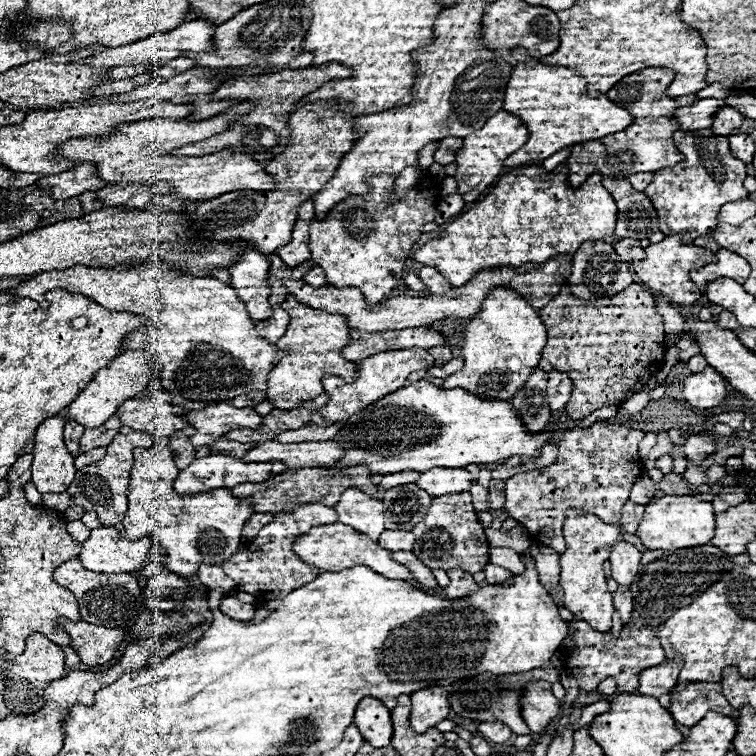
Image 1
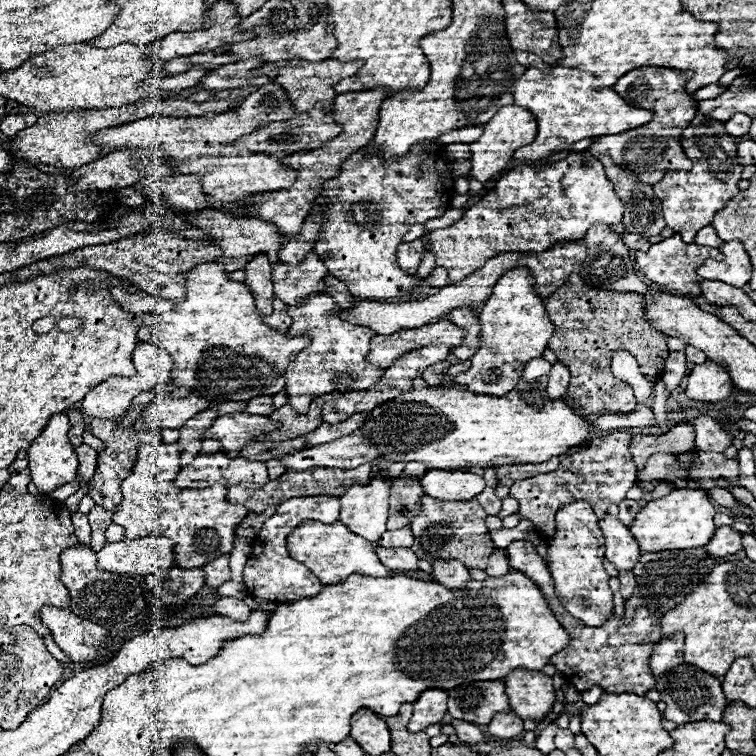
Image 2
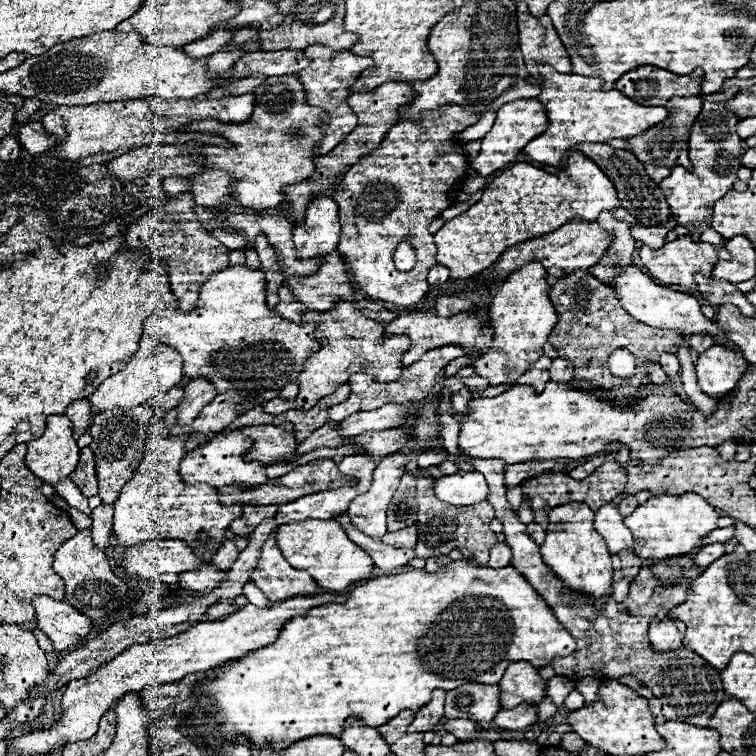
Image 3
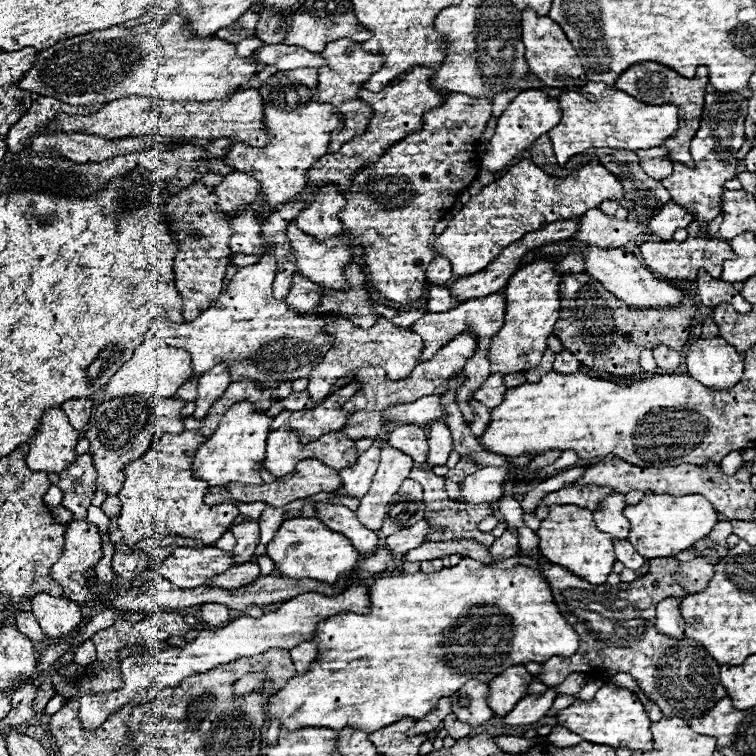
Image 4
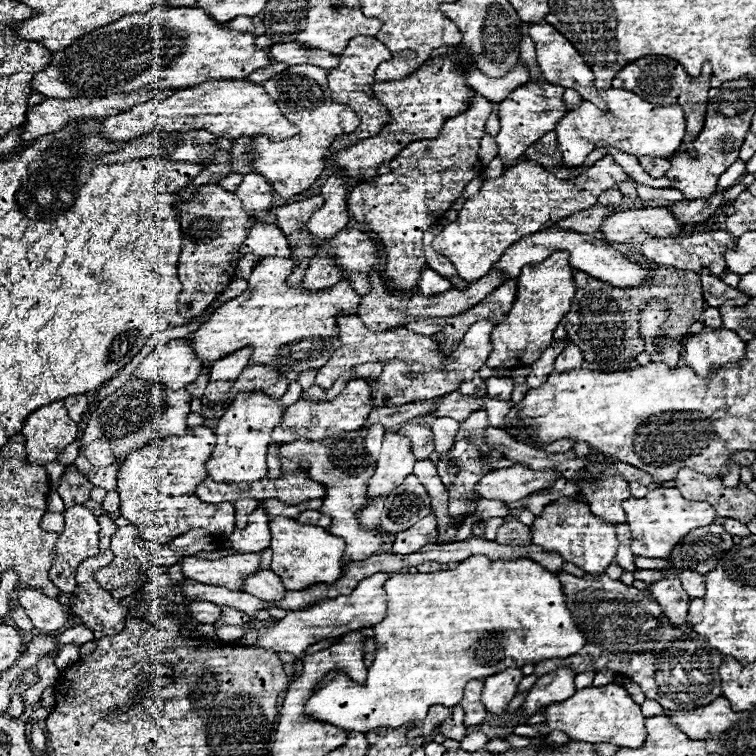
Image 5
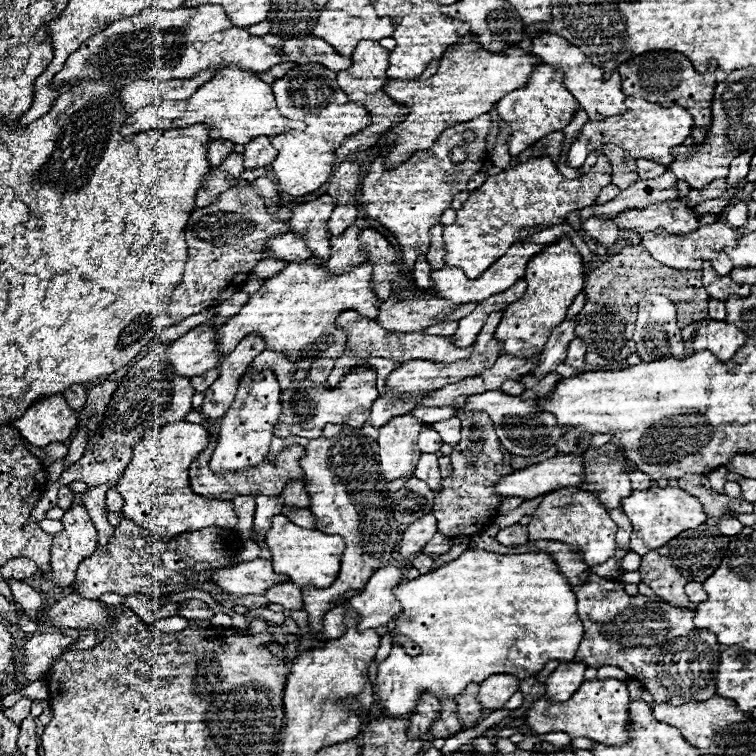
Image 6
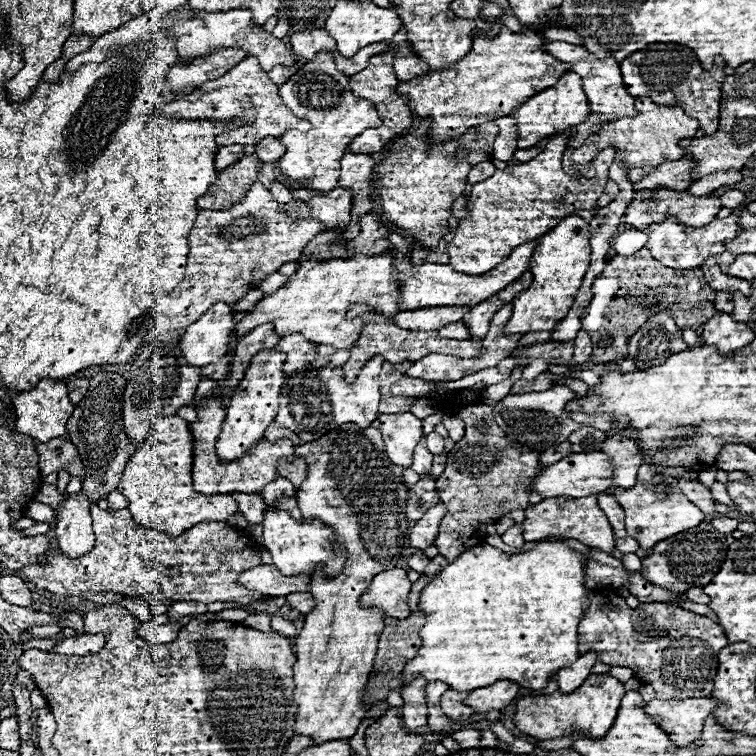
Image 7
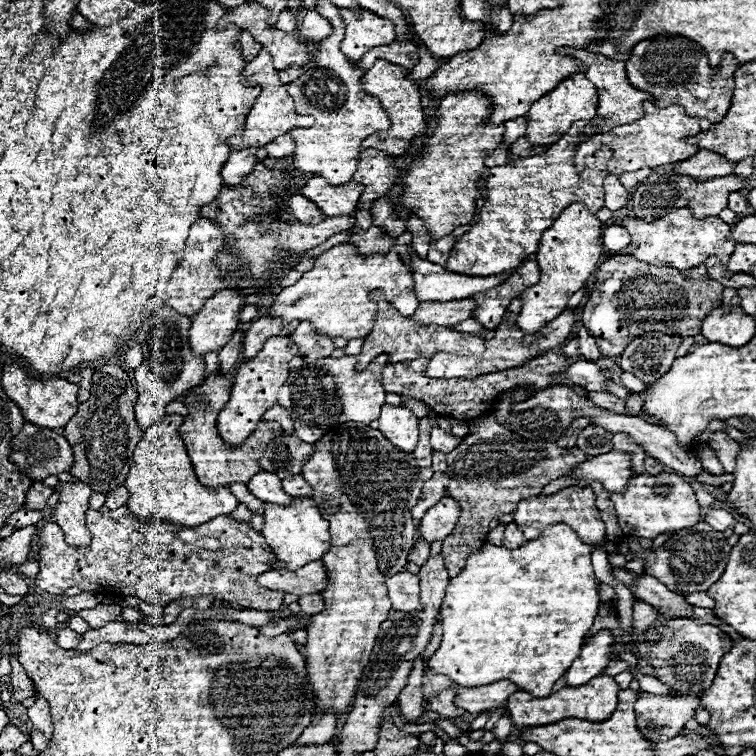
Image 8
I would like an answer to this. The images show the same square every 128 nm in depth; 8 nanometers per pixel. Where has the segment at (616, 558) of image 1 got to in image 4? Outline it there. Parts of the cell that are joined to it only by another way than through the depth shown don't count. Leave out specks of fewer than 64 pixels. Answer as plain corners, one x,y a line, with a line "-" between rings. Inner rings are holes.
612,492
608,494
598,508
594,510
594,520
598,530
612,534
612,538
620,538
626,540
628,538
628,530
630,530
630,522
622,516
626,502
624,502
624,494
620,492

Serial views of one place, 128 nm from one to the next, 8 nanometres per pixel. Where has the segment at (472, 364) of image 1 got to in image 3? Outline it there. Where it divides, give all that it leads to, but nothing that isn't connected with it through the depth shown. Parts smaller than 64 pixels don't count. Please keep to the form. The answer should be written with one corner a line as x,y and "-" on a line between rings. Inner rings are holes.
532,262
512,272
492,298
490,320
494,328
494,342
486,356
480,356
472,366
482,378
490,380
492,386
514,382
544,354
542,346
558,322
558,314
552,308
548,290
550,286
546,282
544,266

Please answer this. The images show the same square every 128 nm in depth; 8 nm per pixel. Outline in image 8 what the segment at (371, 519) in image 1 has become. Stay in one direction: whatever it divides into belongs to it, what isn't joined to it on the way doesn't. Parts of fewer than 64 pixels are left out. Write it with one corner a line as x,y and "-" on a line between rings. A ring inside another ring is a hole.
382,406
382,414
378,418
380,432
400,450
414,452
418,442
418,418
404,406

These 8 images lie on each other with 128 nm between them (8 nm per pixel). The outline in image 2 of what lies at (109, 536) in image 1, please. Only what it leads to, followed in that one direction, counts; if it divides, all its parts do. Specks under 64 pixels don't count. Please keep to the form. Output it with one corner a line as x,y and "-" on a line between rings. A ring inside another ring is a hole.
162,534
144,536
138,540
122,540
106,544
98,554
98,566
114,574
168,574
176,566
174,542

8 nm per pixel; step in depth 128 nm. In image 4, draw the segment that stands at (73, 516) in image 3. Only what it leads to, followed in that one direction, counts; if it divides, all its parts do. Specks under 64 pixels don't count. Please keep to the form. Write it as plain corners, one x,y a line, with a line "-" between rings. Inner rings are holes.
82,454
68,466
68,470
62,470
58,480
58,488
64,494
62,506
68,508
74,518
86,518
88,508
92,506
92,496
96,492
96,472
92,466
92,456

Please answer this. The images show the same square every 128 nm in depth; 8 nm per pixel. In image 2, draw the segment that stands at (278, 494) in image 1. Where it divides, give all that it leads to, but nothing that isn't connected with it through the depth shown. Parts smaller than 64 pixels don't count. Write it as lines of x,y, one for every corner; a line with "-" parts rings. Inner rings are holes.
370,464
358,466
356,470
302,470
302,472
286,470
280,478
270,480
266,484
244,482
230,486
226,498
232,504
240,504
250,508
250,512
260,512
270,504
280,504
280,502
284,502
288,498
294,498
294,496
312,496
312,494
342,496
356,482
358,484
370,484
370,480
372,480
372,466

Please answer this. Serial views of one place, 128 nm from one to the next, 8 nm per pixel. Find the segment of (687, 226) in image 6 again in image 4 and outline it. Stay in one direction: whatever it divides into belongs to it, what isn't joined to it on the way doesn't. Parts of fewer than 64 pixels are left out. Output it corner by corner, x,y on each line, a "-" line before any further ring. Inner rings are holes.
588,210
580,218
580,230
572,240
580,244
594,244
600,248
620,248
626,246
638,234
644,234
646,226
638,218
606,218
602,210

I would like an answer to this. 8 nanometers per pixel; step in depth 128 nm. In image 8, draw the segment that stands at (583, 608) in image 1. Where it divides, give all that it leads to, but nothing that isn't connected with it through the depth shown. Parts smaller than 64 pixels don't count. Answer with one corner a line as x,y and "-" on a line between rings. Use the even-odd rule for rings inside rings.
568,486
550,496
532,496
532,498
520,500
512,514
514,514
514,524
524,532
528,540
538,538
548,524
556,524
556,522
568,524
572,530
576,530
582,542
588,542
588,544
600,544
606,536
606,528
604,528
604,522
598,518
598,508
594,506
594,494
590,488

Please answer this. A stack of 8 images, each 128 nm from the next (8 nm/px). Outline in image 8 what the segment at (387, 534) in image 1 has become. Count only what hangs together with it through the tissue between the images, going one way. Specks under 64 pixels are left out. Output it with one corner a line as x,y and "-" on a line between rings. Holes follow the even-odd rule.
444,496
420,520
420,534
426,542
444,540
444,536
448,536
454,530
458,518
460,518
460,504
454,498

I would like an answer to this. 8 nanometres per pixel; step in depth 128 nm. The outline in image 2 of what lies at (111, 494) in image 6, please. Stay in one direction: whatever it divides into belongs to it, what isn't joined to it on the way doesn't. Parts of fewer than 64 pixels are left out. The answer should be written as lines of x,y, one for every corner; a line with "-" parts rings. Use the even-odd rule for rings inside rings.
94,506
88,514
90,518
90,526
92,526
92,550
100,550
100,546
104,546
106,538
104,538
104,532
106,528
112,524
112,514
102,508
102,506

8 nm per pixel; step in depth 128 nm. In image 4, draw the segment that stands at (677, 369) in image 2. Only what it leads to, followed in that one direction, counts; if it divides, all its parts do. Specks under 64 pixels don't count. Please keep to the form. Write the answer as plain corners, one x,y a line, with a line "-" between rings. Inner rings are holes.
664,344
652,348
652,352
654,352
654,358
656,358
656,364
658,364
662,370
674,372
674,370
678,368
678,364
680,364
680,352
670,350
670,348
664,346

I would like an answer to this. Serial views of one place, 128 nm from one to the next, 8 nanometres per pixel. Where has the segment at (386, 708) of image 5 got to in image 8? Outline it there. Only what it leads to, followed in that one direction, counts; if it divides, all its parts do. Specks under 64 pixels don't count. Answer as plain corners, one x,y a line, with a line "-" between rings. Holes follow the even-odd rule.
552,524
552,526
546,526
546,530
542,530
540,538
536,540
528,540
524,546
516,548
516,550
510,550
510,548
504,548
504,546
494,546
494,544
484,544
478,552
474,552
468,562
466,562
466,568
462,570
460,576
456,578
450,578
450,584
446,588
446,598
442,602
442,608
440,608
440,614
442,614
442,628
444,628
444,636
442,636
442,644
440,648
436,650
436,654
428,660
428,668
434,670
434,672
440,672
440,674
446,674
454,680
454,684
458,686
486,686
486,684
492,684
492,682
498,682
498,680
512,680
520,690
526,690
530,692
532,696
536,698
546,698
552,694
552,686
556,684
558,678
562,678
568,670
568,666
576,660
576,656
580,654
580,648
584,644
584,636
588,634
588,630
592,628
594,624
594,618
598,614
598,608
600,608
600,596
598,596
598,586
600,582
596,580
594,576
594,570
592,570
592,562
590,562
590,556
592,556
592,550
606,548
607,540
601,545
588,545
586,542
580,542
578,534
568,526
568,524

